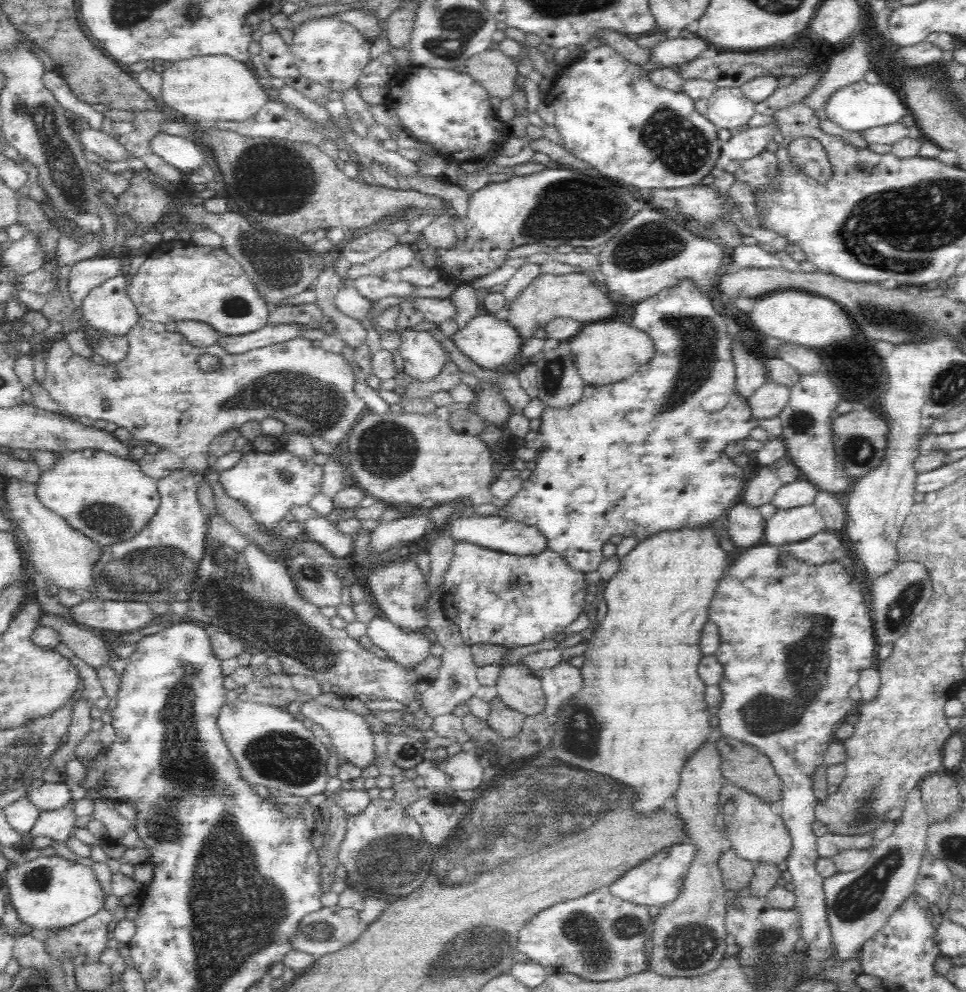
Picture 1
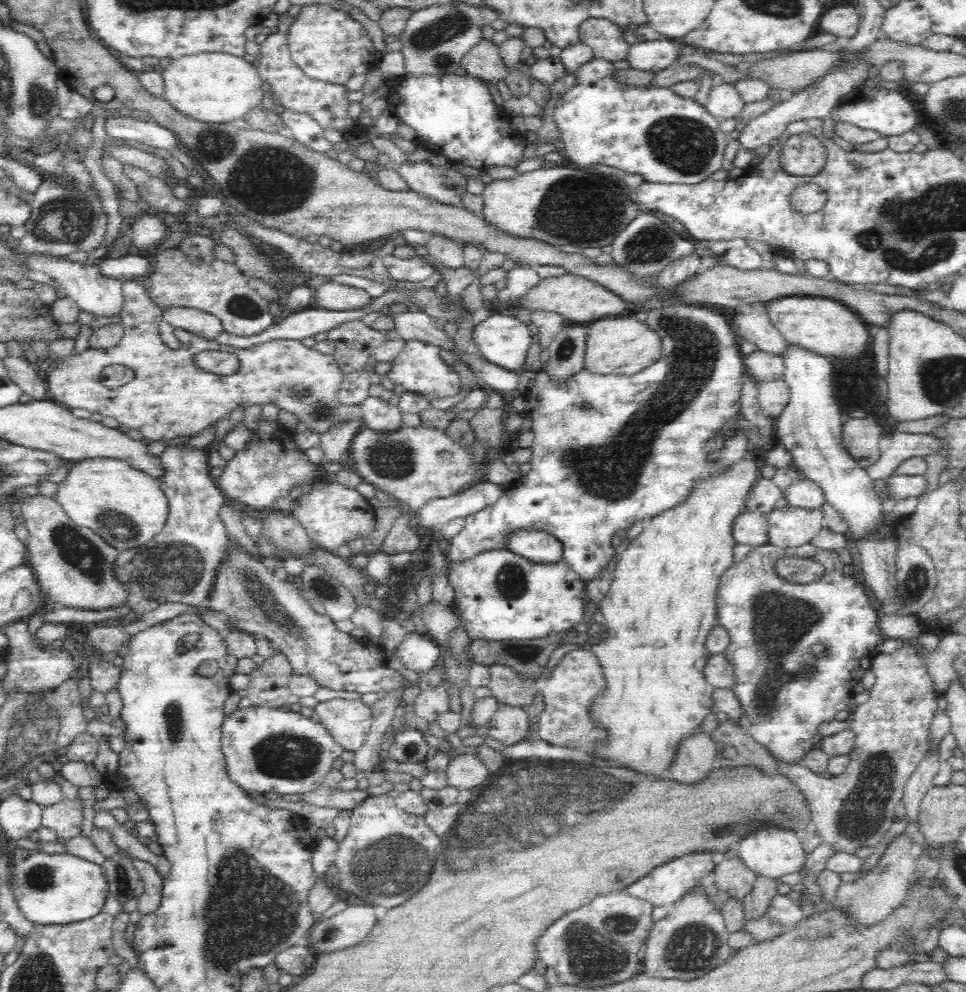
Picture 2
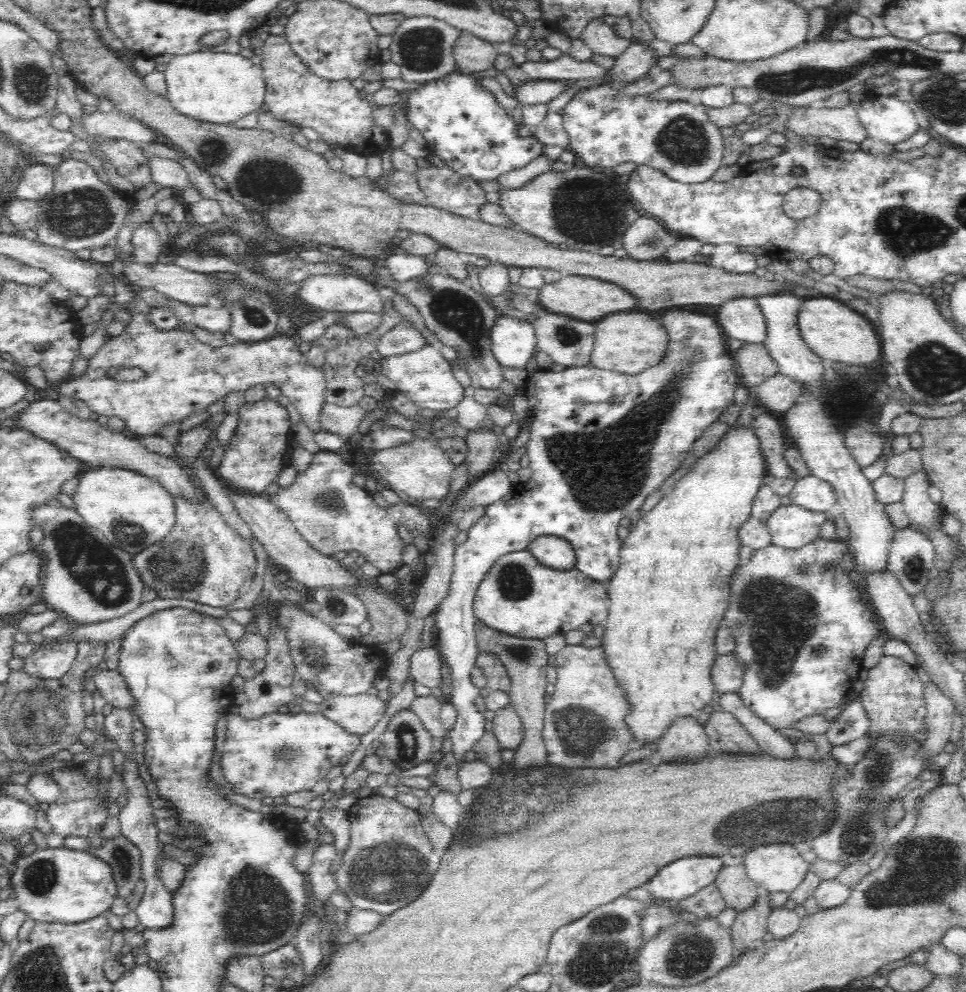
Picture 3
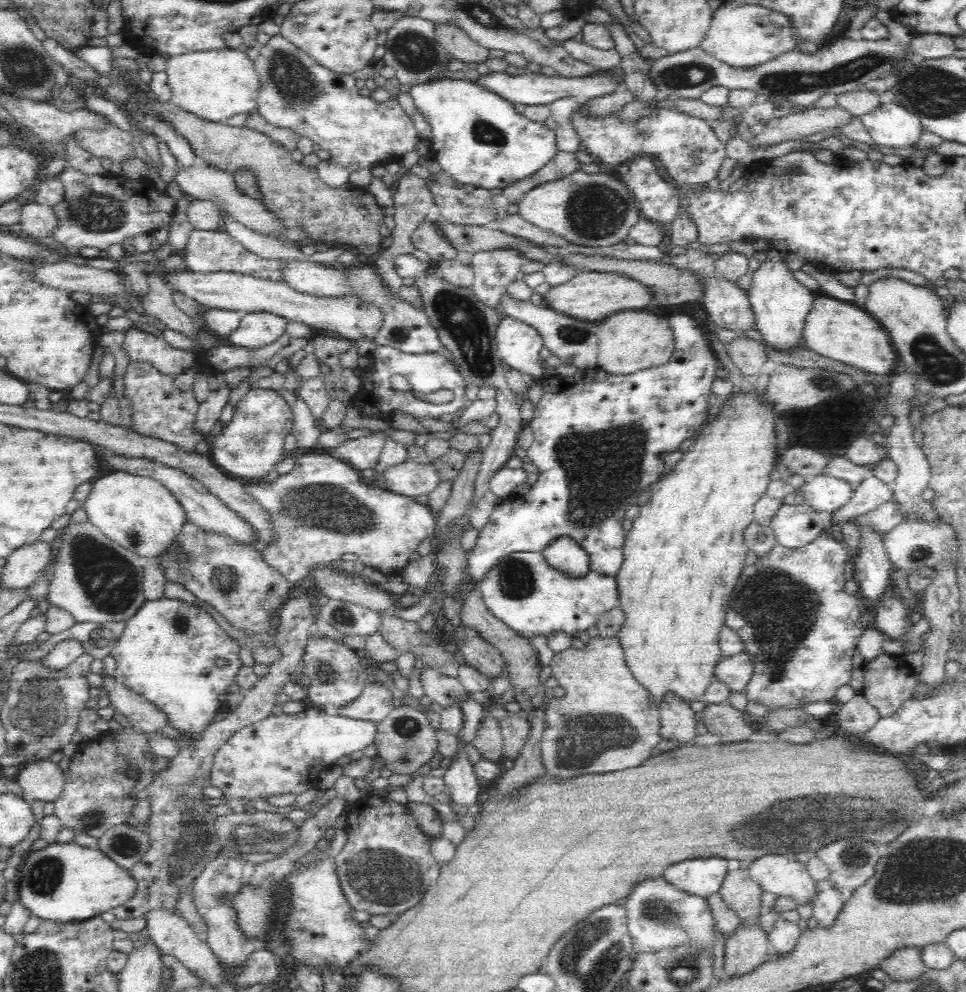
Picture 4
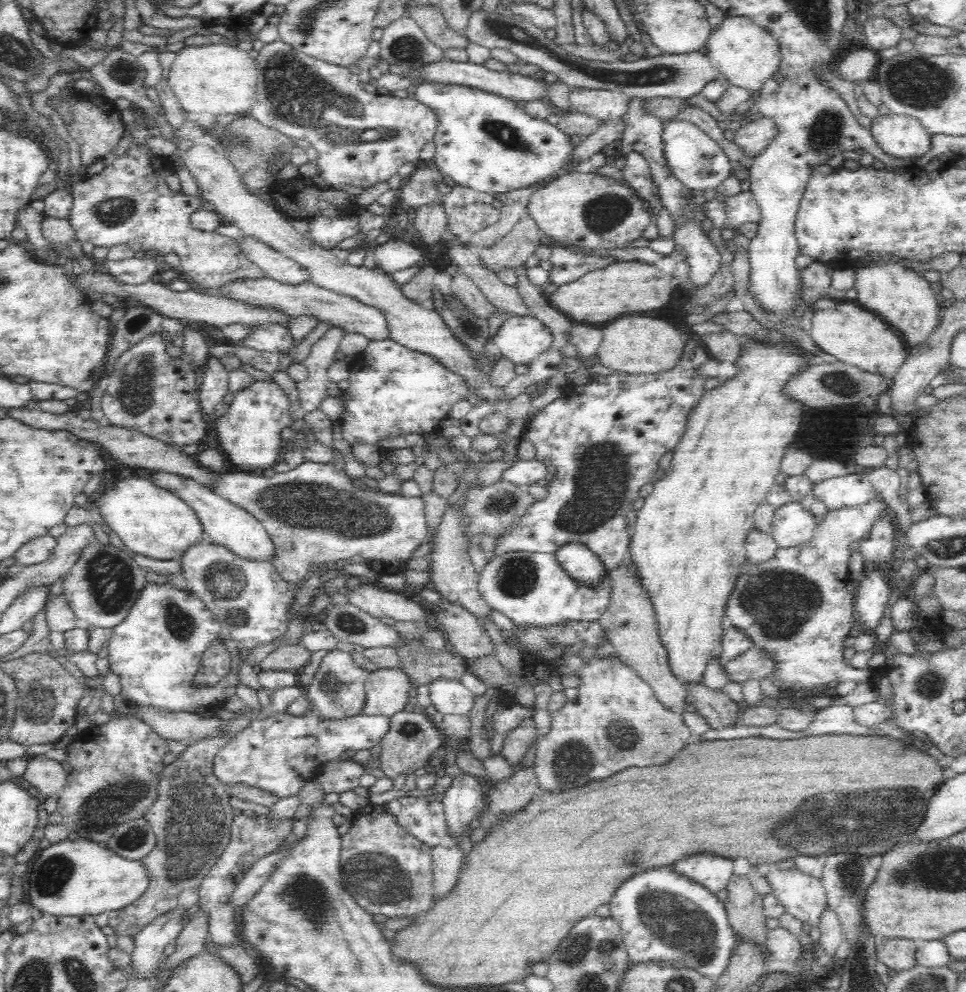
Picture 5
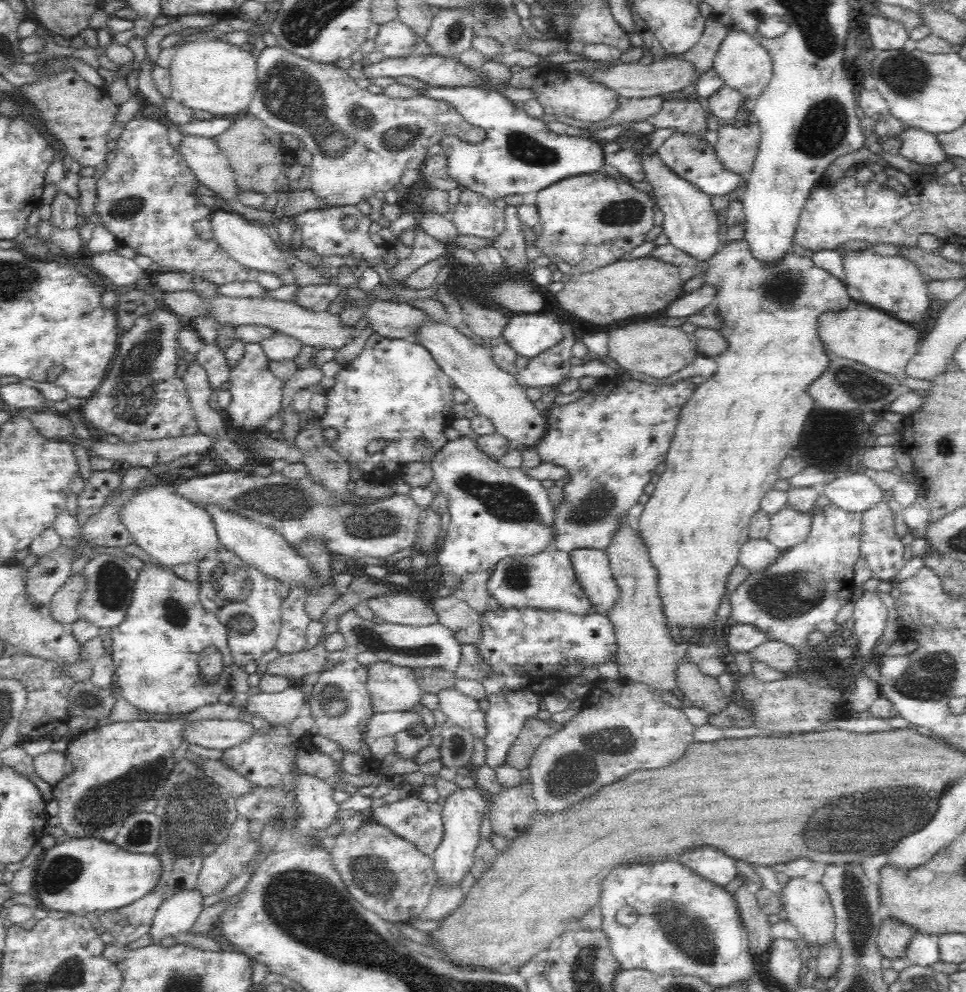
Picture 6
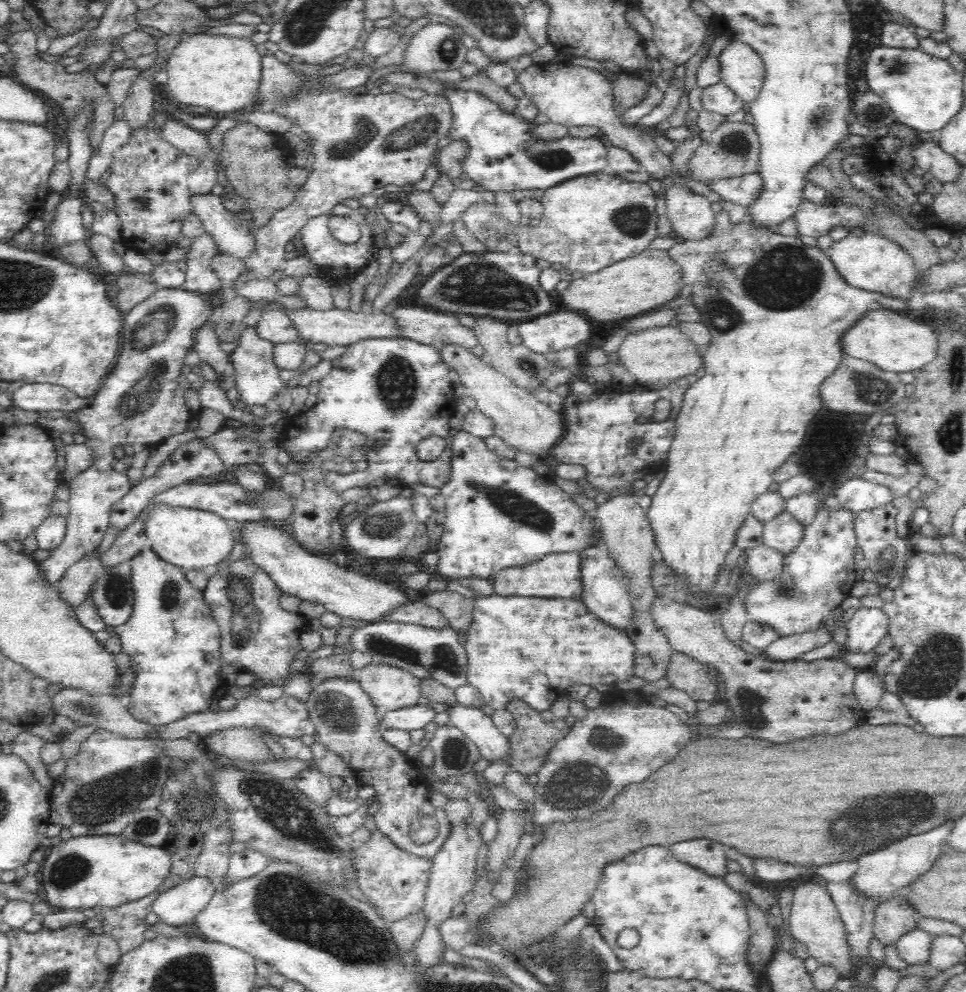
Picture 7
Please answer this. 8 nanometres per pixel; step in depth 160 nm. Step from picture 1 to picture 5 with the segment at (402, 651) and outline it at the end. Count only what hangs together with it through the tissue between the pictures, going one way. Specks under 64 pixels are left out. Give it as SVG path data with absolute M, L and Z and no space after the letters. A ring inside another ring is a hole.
M460 681L432 682L429 692L432 705L440 714L470 716L470 712L474 710L476 696L472 695Z

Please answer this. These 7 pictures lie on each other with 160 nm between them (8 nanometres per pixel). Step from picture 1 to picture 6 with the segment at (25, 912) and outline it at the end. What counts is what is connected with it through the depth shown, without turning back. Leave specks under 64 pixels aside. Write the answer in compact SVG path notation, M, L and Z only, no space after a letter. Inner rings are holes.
M70 838L45 850L35 869L33 894L42 902L41 906L46 906L48 910L60 910L62 913L83 915L86 912L116 910L140 900L157 885L162 874L162 863L155 853L124 850L113 842L98 838Z

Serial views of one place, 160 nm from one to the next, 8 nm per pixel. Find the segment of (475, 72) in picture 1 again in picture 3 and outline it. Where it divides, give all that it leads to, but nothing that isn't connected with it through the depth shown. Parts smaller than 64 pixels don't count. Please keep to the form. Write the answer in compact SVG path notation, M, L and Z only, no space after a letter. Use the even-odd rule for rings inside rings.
M460 31L452 46L452 56L458 70L472 70L474 73L493 68L497 49L490 42Z

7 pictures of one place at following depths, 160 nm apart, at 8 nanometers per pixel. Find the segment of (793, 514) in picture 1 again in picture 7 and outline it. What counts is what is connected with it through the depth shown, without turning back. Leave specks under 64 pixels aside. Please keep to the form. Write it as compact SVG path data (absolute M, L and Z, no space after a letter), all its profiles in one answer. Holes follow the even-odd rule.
M785 510L763 525L762 544L780 553L784 558L800 544L803 534L802 525Z

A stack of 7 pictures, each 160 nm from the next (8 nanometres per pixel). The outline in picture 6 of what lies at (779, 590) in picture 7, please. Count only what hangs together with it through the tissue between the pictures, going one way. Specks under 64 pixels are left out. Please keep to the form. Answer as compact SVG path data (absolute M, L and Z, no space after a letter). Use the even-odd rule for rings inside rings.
M830 503L812 514L810 532L804 542L782 552L778 560L766 570L750 573L741 585L729 596L731 617L742 624L754 625L767 634L768 641L780 640L797 648L806 650L808 635L815 630L822 632L827 640L839 635L834 623L836 612L851 601L854 565L859 559L861 513L846 512Z

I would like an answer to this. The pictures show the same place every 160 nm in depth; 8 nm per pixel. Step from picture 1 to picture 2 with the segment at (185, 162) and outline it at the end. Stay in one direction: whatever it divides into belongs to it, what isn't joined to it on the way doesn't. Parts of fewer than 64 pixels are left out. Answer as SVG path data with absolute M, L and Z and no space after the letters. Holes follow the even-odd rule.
M111 114L106 117L103 127L108 137L118 138L118 140L136 141L162 150L172 150L178 146L181 148L174 133L152 120Z

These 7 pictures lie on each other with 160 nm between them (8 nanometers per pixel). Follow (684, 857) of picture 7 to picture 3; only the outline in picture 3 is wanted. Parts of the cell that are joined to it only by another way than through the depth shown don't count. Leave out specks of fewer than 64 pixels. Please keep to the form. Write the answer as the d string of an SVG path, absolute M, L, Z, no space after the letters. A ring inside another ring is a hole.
M690 856L664 866L648 884L648 892L655 898L684 900L714 883L723 863L720 857Z

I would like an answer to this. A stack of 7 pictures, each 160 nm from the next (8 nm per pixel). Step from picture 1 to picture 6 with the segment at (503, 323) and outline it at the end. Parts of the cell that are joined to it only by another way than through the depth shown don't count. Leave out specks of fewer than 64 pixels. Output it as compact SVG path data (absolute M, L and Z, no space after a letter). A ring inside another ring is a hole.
M514 314L502 334L503 340L520 356L534 358L541 352L560 344L568 332L568 318L543 314Z

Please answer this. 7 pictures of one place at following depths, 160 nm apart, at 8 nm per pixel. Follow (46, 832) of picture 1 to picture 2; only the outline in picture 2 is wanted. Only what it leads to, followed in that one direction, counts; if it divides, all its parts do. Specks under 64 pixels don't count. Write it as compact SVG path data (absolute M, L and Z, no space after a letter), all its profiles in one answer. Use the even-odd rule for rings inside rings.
M49 762L55 772L51 778L43 778L44 781L54 781L62 789L60 802L53 806L43 808L41 826L52 829L58 838L74 838L82 835L83 831L83 811L81 800L78 798L79 787L68 782L60 773L63 767L62 762Z

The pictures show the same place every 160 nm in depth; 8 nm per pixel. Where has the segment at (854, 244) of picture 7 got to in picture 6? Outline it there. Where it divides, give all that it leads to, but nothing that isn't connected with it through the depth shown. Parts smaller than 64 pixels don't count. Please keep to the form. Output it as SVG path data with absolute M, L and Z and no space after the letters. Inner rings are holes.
M871 248L858 251L841 249L841 253L844 282L846 286L854 286L860 292L859 301L862 305L880 309L906 323L920 322L925 317L930 306L929 292L914 262L901 255L875 254Z

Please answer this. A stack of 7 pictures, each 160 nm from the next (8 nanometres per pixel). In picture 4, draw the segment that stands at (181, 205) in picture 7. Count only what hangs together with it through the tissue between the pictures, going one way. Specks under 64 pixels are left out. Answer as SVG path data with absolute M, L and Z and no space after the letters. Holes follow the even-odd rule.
M68 166L57 177L63 184L66 198L58 208L53 210L60 222L58 230L54 232L54 238L60 241L68 252L75 252L81 246L93 246L100 251L108 250L114 244L122 244L126 240L133 242L138 236L152 235L159 229L166 229L168 232L171 230L177 210L177 201L165 191L160 191L156 184L147 177L131 179L122 175L117 167L114 172L106 175L85 175ZM195 230L188 236L188 244L181 252L183 269L195 274L210 274L214 272L230 272L246 274L272 281L282 281L283 262L281 260L266 260L248 251L236 242L224 230Z

